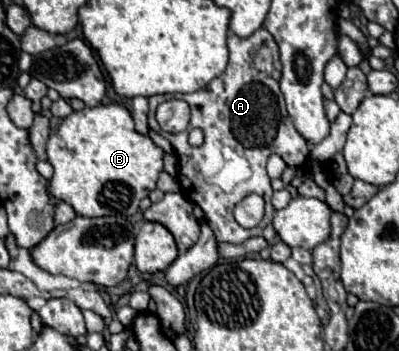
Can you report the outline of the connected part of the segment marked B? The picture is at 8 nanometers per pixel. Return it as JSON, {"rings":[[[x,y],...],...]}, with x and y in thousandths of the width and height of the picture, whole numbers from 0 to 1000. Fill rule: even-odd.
{"rings":[[[238,299],[178,322],[118,402],[118,447],[138,481],[123,516],[133,561],[183,584],[208,618],[333,613],[348,573],[368,561],[409,487],[414,430],[363,379],[338,373],[328,322],[298,299]]]}

